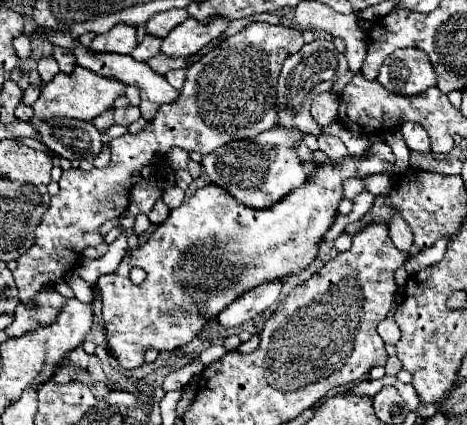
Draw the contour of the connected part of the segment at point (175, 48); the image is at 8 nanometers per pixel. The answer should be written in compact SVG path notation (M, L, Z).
M188 17L182 25L174 27L166 39L162 39L160 53L168 57L188 57L198 53L204 45L226 31L228 23L222 17L216 17L210 25L202 25Z

